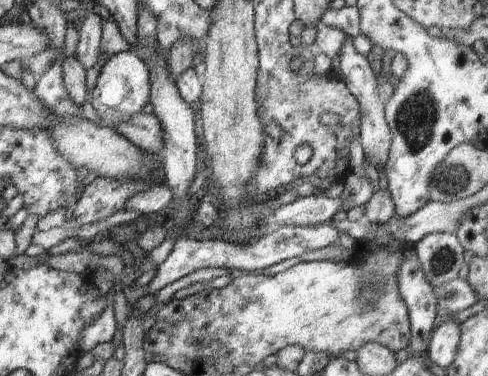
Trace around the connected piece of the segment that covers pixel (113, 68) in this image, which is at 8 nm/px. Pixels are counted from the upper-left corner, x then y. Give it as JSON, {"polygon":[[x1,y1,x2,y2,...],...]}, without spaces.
{"polygon":[[121,51,108,57,97,77,96,86,89,100,99,117,104,119,105,125,125,122,142,111,150,99,149,69,147,65,132,51]]}

